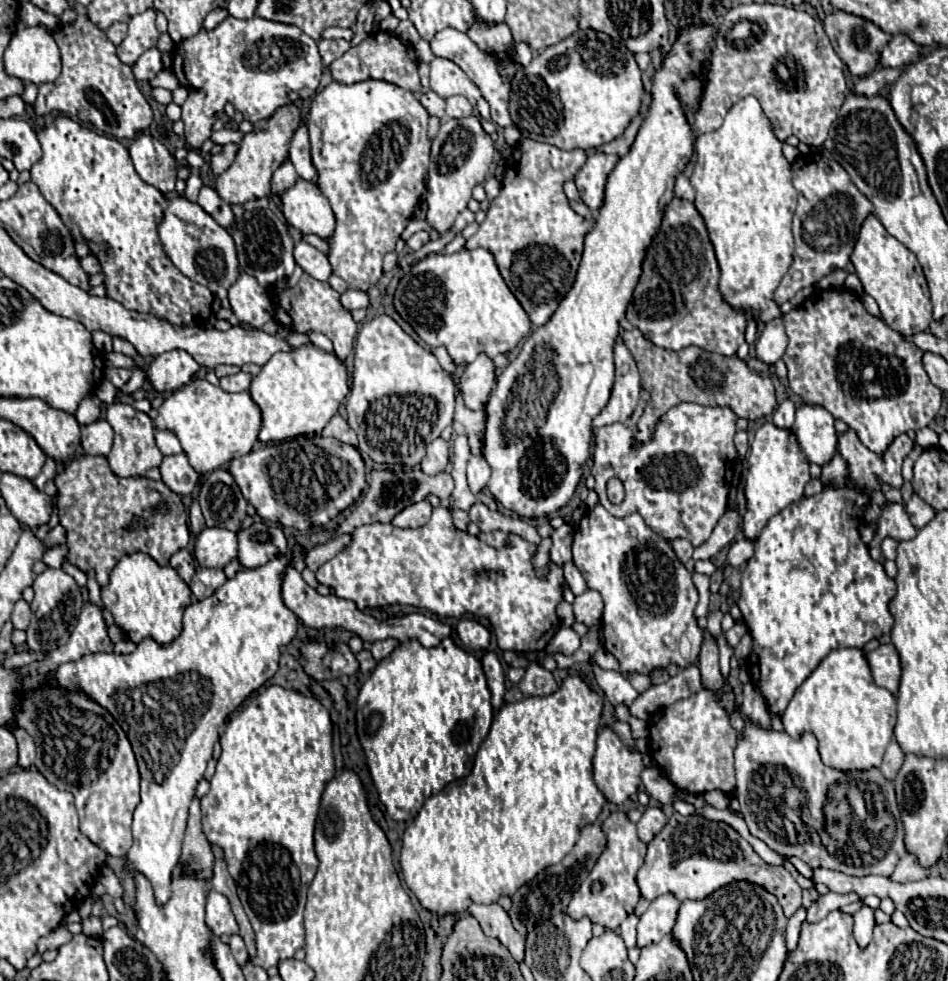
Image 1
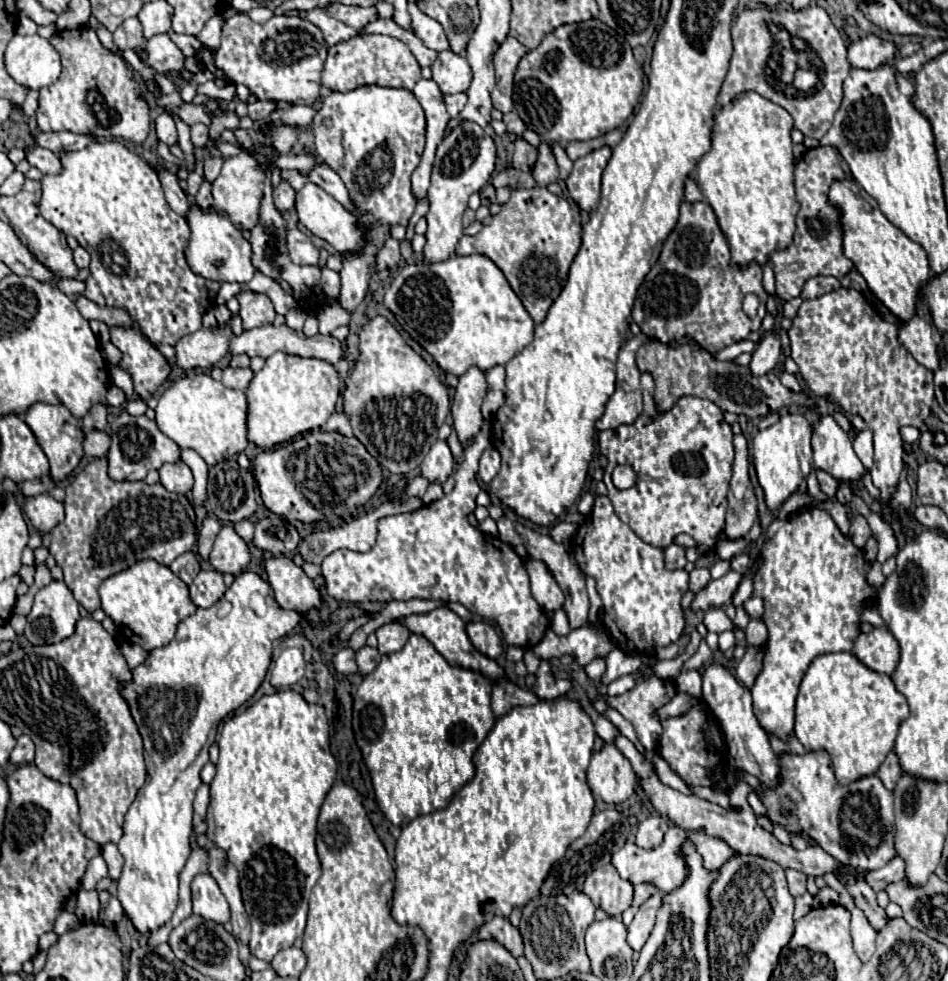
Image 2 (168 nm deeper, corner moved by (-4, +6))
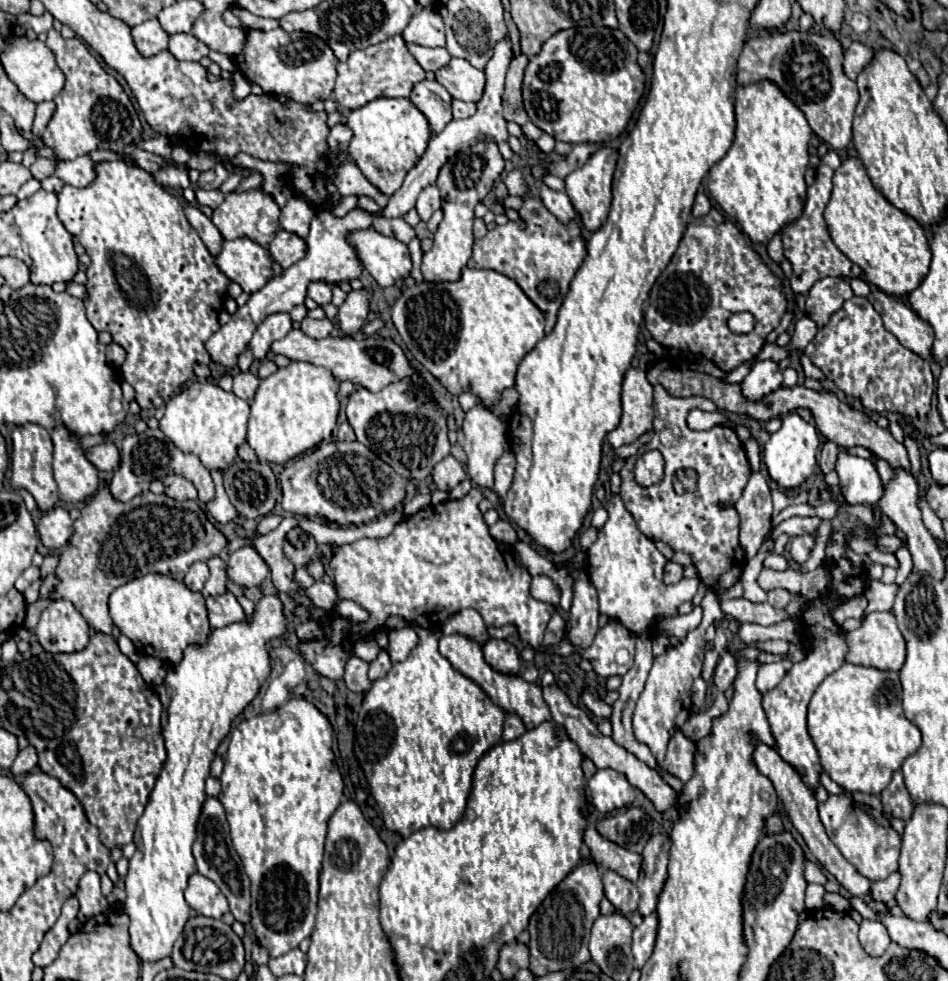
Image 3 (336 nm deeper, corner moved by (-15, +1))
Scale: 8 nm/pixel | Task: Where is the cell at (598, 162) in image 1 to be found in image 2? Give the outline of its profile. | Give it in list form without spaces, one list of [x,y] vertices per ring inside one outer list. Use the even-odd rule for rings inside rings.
[[[609,147],[595,149],[593,153],[577,159],[569,177],[565,179],[565,187],[569,197],[583,209],[595,211],[599,205],[599,189],[601,189],[601,173],[611,157]]]

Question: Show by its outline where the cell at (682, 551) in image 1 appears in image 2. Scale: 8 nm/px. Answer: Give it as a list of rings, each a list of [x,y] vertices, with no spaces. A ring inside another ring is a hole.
[[[669,545],[663,549],[665,555],[665,567],[667,569],[683,569],[687,559],[685,559],[685,549],[679,545]]]

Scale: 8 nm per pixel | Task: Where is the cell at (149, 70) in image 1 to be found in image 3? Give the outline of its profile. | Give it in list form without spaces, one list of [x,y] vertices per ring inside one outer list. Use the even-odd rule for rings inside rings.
[[[174,34],[168,42],[168,52],[178,60],[198,62],[200,58],[208,56],[208,46],[204,46],[200,40],[192,38],[190,34]]]

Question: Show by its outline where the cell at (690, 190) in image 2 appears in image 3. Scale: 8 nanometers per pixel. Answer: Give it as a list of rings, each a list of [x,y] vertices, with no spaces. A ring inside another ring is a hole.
[[[698,192],[696,194],[696,200],[694,200],[694,208],[692,208],[692,214],[694,216],[706,216],[710,212],[710,200],[704,192]]]

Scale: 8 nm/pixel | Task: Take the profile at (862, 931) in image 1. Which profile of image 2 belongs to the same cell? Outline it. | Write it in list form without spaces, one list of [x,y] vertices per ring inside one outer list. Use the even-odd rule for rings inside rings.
[[[861,909],[851,911],[851,937],[855,953],[861,961],[869,961],[869,957],[875,953],[875,937],[877,931],[869,925],[867,917],[861,913]]]

